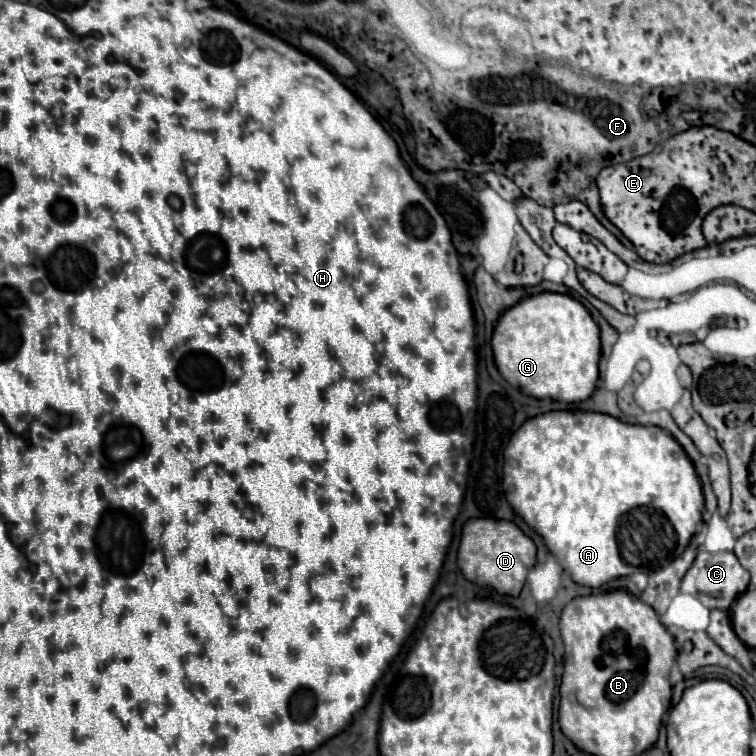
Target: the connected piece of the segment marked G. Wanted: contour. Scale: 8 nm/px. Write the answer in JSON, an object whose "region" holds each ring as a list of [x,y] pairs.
{"region":[[[541,292],[519,300],[499,318],[491,346],[501,376],[533,398],[581,402],[595,390],[601,356],[599,326],[587,308],[567,294]]]}

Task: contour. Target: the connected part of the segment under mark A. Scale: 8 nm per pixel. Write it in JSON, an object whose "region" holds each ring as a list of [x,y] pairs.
{"region":[[[571,410],[545,412],[535,418],[525,420],[519,426],[519,432],[515,432],[515,436],[511,436],[511,444],[507,444],[503,458],[505,458],[503,490],[505,490],[507,502],[531,528],[535,528],[541,534],[549,552],[553,552],[559,558],[563,570],[573,578],[573,582],[577,582],[581,586],[599,588],[605,582],[619,578],[619,576],[629,576],[635,572],[657,570],[657,568],[667,566],[671,560],[675,560],[675,556],[683,554],[683,550],[689,546],[691,536],[697,532],[697,526],[701,524],[703,492],[701,492],[701,484],[695,474],[695,468],[689,462],[689,458],[683,454],[677,440],[657,426],[627,424],[627,422],[621,422],[621,420],[617,420],[609,414],[603,414],[603,412],[579,412],[579,410],[575,410],[575,412],[571,412]]]}

